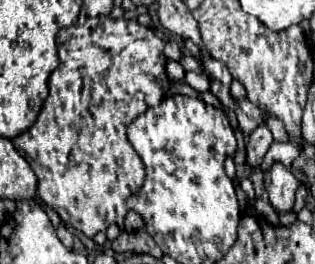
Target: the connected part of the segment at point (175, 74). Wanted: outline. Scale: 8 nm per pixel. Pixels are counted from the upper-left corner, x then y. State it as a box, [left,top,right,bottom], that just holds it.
[166,61,186,83]

